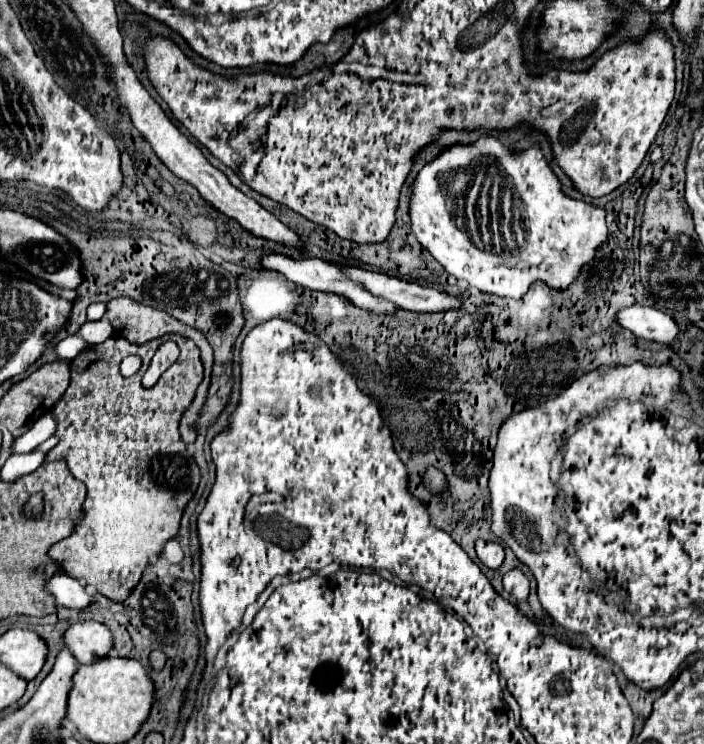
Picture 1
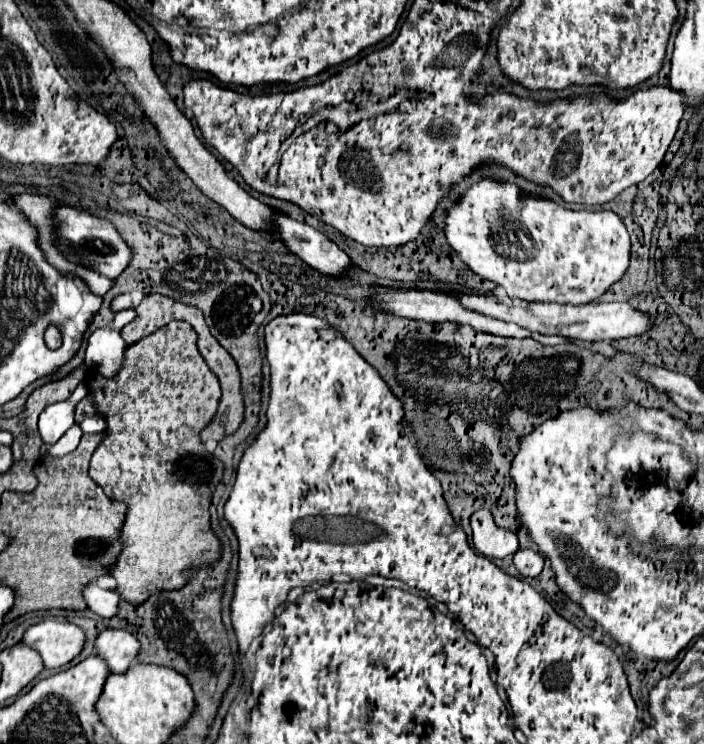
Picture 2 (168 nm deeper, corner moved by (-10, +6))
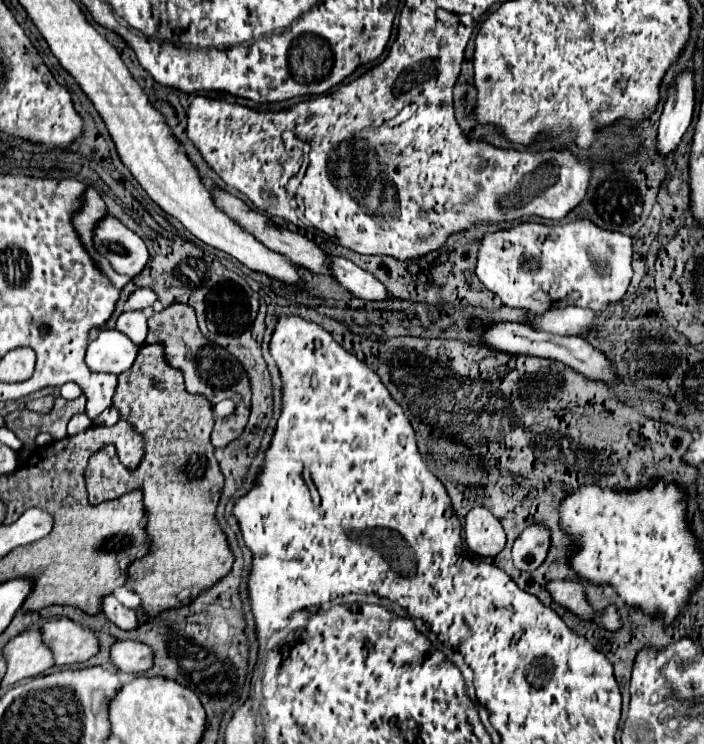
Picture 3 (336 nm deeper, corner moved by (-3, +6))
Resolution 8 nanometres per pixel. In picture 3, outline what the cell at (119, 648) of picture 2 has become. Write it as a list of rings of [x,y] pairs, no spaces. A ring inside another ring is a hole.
[[[124,640],[124,642],[116,642],[110,650],[112,662],[124,670],[124,672],[132,672],[132,674],[140,674],[146,672],[148,668],[152,668],[152,648],[148,648],[142,642],[132,642],[132,640]]]

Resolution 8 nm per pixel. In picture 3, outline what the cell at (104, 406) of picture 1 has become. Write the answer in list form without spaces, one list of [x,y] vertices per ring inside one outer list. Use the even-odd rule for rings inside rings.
[[[160,344],[142,346],[132,368],[118,376],[118,388],[114,394],[114,406],[120,410],[120,418],[134,424],[136,432],[144,436],[146,454],[136,470],[128,470],[120,464],[114,446],[104,446],[96,452],[86,468],[86,488],[90,496],[90,504],[102,504],[104,500],[120,498],[122,494],[142,488],[144,506],[148,512],[146,532],[152,540],[150,554],[142,560],[136,560],[128,568],[126,586],[134,590],[142,598],[142,612],[148,616],[158,616],[168,608],[182,608],[190,604],[200,592],[212,588],[216,580],[222,580],[234,564],[234,554],[230,550],[228,538],[222,532],[216,520],[216,506],[222,496],[224,476],[218,468],[218,460],[214,458],[214,446],[210,444],[212,432],[212,406],[202,398],[188,394],[184,388],[184,376],[180,370],[172,368],[164,360],[164,348]],[[154,380],[160,384],[154,386]]]

